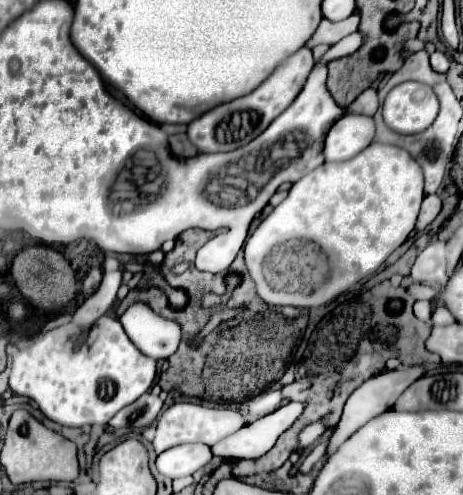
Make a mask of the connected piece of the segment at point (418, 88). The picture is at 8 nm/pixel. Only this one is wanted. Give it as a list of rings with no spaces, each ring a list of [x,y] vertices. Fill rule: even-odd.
[[[402,82],[394,86],[382,106],[384,122],[398,134],[418,134],[438,116],[438,98],[428,84]]]

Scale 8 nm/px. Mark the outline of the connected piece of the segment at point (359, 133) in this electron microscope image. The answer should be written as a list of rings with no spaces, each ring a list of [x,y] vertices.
[[[344,114],[326,136],[324,156],[328,162],[348,160],[362,152],[374,138],[374,120],[362,114]]]

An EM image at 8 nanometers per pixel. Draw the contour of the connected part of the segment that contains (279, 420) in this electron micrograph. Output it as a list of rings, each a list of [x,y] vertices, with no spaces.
[[[288,402],[286,406],[266,414],[246,426],[242,426],[232,436],[220,440],[212,446],[212,454],[224,460],[244,460],[244,458],[260,458],[264,456],[278,440],[278,436],[290,428],[296,418],[302,414],[302,402]]]

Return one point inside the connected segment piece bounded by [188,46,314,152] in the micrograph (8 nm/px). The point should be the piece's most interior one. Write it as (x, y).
(228, 126)

